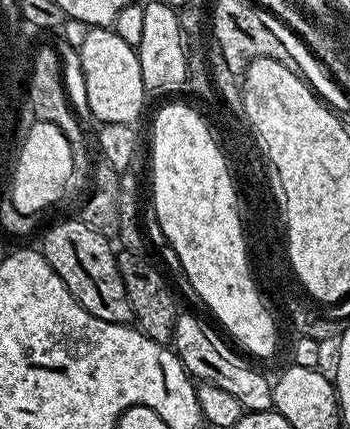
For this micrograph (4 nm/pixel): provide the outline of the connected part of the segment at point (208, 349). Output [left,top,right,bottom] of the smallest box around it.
[172,313,273,412]

